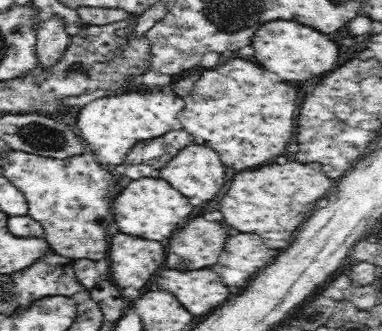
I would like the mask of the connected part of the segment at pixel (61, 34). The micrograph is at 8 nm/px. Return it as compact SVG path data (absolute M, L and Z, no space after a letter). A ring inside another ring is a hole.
M51 16L36 30L37 68L44 70L55 66L70 44L70 35L62 20Z

